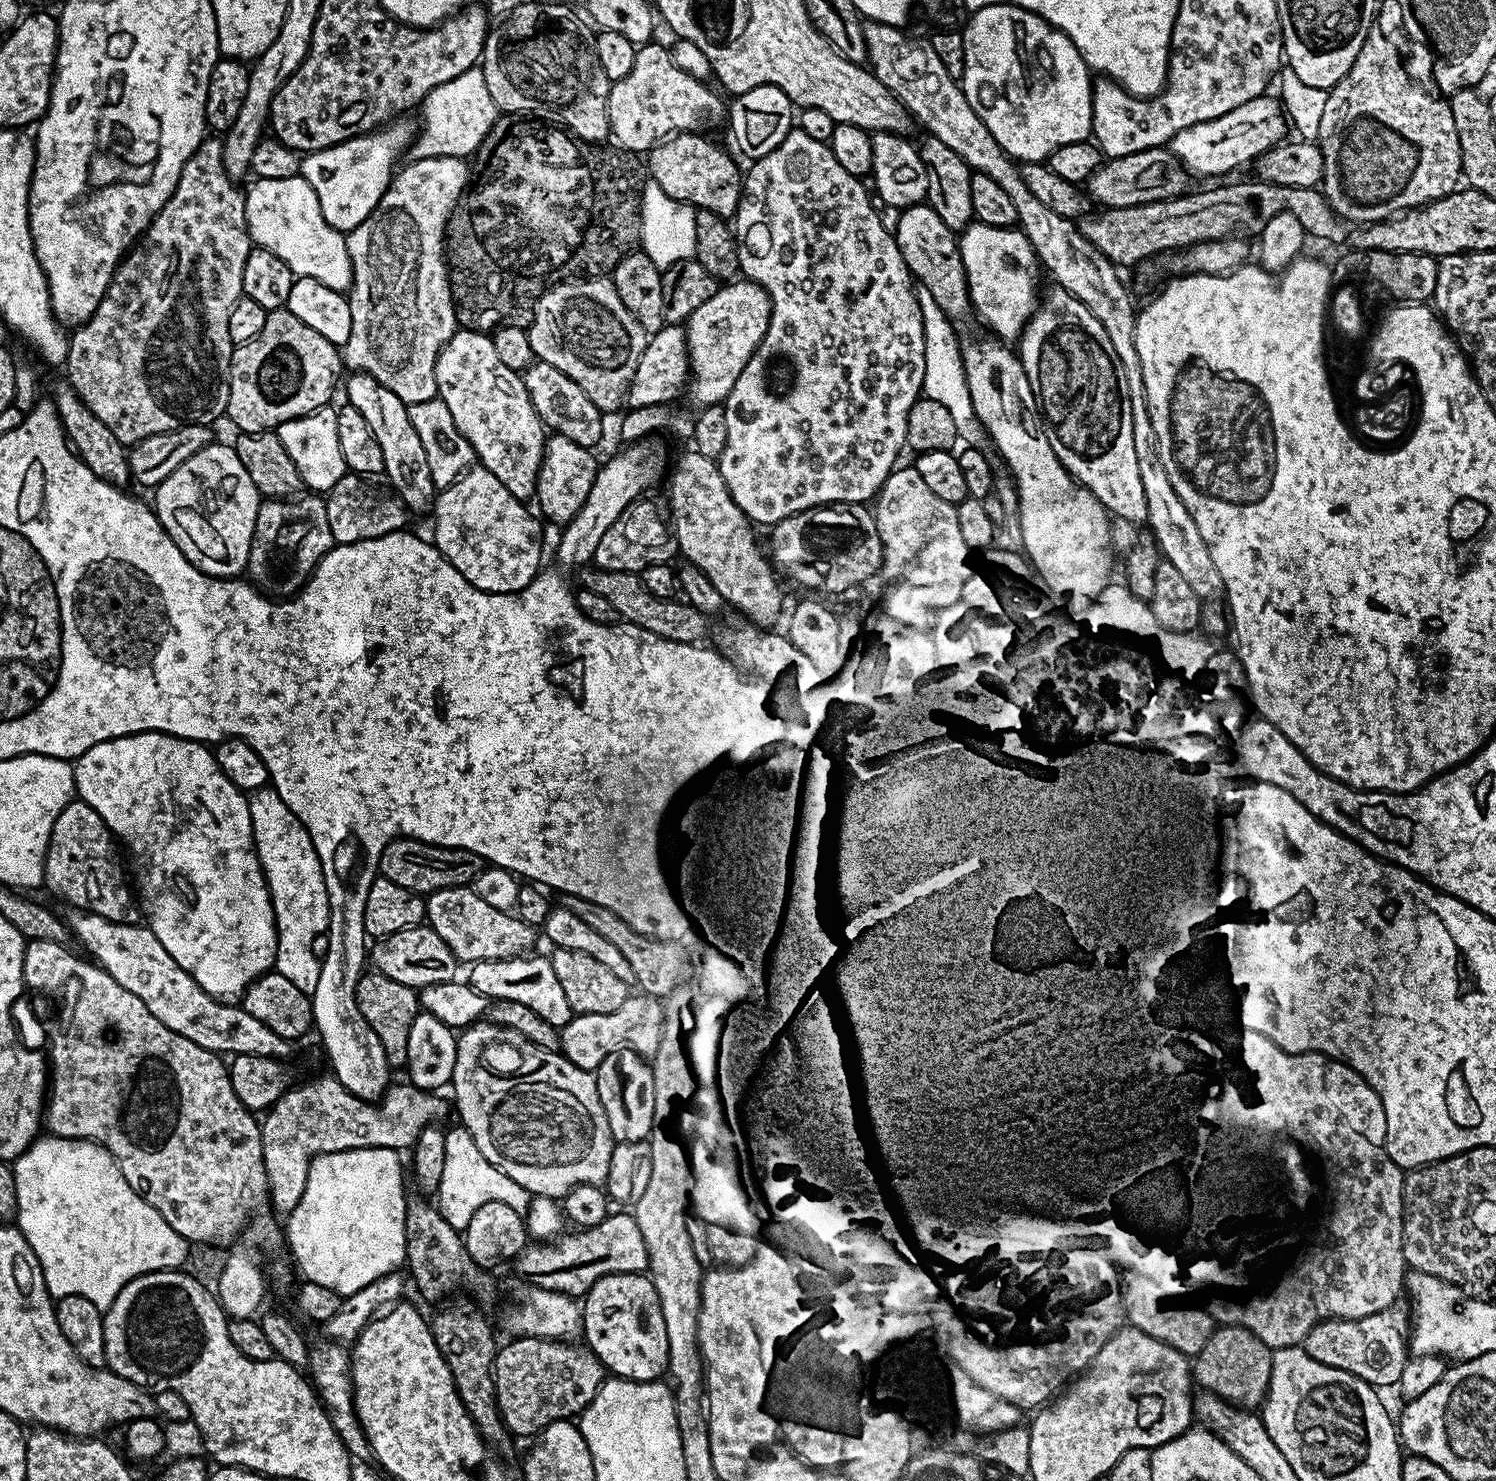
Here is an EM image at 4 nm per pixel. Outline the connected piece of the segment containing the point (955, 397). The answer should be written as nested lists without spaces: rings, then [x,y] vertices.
[[[922,287],[916,288],[918,306],[922,310],[922,334],[926,342],[926,374],[924,375],[923,395],[934,402],[942,402],[950,410],[950,418],[958,425],[964,420],[976,417],[974,402],[970,398],[970,386],[966,382],[966,370],[962,358],[962,340],[956,337],[953,317],[947,316],[934,302],[934,294]]]

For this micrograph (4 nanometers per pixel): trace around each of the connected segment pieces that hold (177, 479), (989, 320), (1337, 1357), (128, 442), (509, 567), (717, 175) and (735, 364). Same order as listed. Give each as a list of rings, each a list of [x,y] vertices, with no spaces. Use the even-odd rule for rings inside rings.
[[[231,443],[207,444],[194,458],[186,458],[170,478],[166,478],[154,489],[156,505],[154,511],[159,527],[178,546],[182,554],[186,554],[189,565],[204,573],[205,576],[217,578],[236,578],[248,567],[250,542],[254,538],[254,526],[258,518],[258,510],[262,503],[260,491],[250,482],[250,474],[246,474],[246,466],[238,458],[235,447]]]
[[[973,222],[959,233],[958,243],[968,279],[971,307],[986,327],[997,332],[993,333],[1001,341],[1015,341],[1036,311],[1041,291],[1042,265],[1036,259],[1031,242],[1019,227],[999,228]]]
[[[1393,1306],[1361,1320],[1323,1320],[1310,1330],[1302,1345],[1310,1358],[1346,1370],[1377,1390],[1399,1385],[1410,1359],[1410,1316]]]
[[[206,138],[198,146],[187,162],[182,166],[178,184],[162,210],[150,222],[150,226],[143,236],[136,241],[134,250],[129,251],[112,275],[112,284],[106,290],[100,304],[94,310],[89,320],[71,333],[68,342],[67,383],[94,410],[94,415],[114,433],[114,438],[125,446],[131,446],[150,438],[154,434],[162,434],[166,430],[174,430],[178,426],[187,424],[215,425],[219,416],[223,417],[228,410],[228,364],[232,361],[233,342],[230,338],[230,310],[234,302],[238,302],[244,295],[242,286],[242,270],[246,270],[246,258],[253,250],[253,243],[246,228],[245,193],[241,185],[232,179],[232,175],[224,165],[224,146],[219,139]]]
[[[473,466],[449,488],[439,489],[434,505],[436,521],[432,524],[436,550],[477,592],[523,592],[542,568],[541,521],[528,506],[510,494],[490,470]]]
[[[677,132],[657,143],[647,153],[646,168],[652,171],[651,179],[670,198],[690,204],[695,209],[705,208],[723,218],[736,215],[742,191],[742,168],[732,161],[724,148],[696,132]]]
[[[736,278],[717,287],[716,293],[698,310],[689,314],[686,321],[688,338],[688,362],[690,365],[690,389],[696,406],[723,404],[730,394],[742,366],[752,357],[752,351],[760,345],[768,325],[772,304],[760,285],[747,278]]]

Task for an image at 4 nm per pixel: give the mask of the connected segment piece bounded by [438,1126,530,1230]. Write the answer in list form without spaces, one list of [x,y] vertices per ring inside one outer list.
[[[463,1126],[455,1127],[449,1127],[444,1133],[446,1162],[442,1165],[442,1182],[438,1193],[438,1207],[442,1218],[446,1218],[446,1222],[450,1222],[454,1229],[466,1229],[474,1210],[486,1202],[504,1202],[514,1211],[524,1214],[528,1209],[530,1193],[518,1186],[514,1178],[506,1178],[502,1170],[490,1166],[490,1162],[486,1162],[486,1158],[482,1158],[482,1154],[474,1146],[474,1138],[470,1138],[468,1131]]]

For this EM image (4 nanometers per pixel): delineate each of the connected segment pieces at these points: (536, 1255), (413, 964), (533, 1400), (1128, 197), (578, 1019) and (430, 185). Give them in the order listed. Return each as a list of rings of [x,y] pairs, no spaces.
[[[624,1210],[613,1211],[598,1226],[573,1231],[573,1236],[561,1235],[551,1242],[536,1242],[525,1247],[515,1257],[516,1272],[521,1281],[527,1281],[544,1290],[561,1292],[573,1298],[583,1298],[603,1276],[648,1272],[648,1251],[642,1232],[638,1230],[635,1215]]]
[[[430,927],[403,928],[389,936],[379,937],[373,944],[376,945],[370,948],[371,967],[402,986],[419,990],[438,982],[457,979],[456,956]]]
[[[538,1337],[512,1338],[509,1344],[499,1349],[496,1354],[496,1365],[492,1368],[492,1377],[496,1387],[498,1410],[513,1437],[535,1437],[537,1433],[559,1420],[579,1417],[588,1404],[604,1385],[606,1369],[603,1362],[587,1346],[576,1342],[565,1342],[563,1339],[540,1339]]]
[[[1167,147],[1151,148],[1101,163],[1097,172],[1086,181],[1086,192],[1097,205],[1104,208],[1125,208],[1185,195],[1190,188],[1188,180],[1188,169],[1173,152]]]
[[[630,994],[618,1010],[610,1014],[576,1014],[572,1021],[559,1029],[559,1051],[582,1070],[595,1073],[597,1066],[612,1052],[628,1048],[638,1055],[651,1058],[658,1050],[658,1038],[662,1034],[664,1009],[661,1001],[654,996]]]
[[[438,156],[425,160],[412,160],[404,169],[402,168],[393,175],[392,183],[382,194],[378,206],[374,206],[371,214],[346,236],[348,253],[352,263],[352,286],[346,293],[350,306],[350,338],[346,338],[346,342],[342,345],[342,360],[347,367],[349,364],[349,369],[352,372],[370,374],[370,378],[374,378],[379,384],[386,386],[386,390],[394,390],[394,394],[398,394],[398,398],[402,398],[404,404],[410,405],[437,399],[436,379],[434,378],[436,358],[444,343],[458,330],[455,304],[452,301],[451,289],[448,286],[448,270],[444,257],[440,254],[440,230],[442,226],[448,224],[452,213],[457,211],[460,197],[463,196],[464,190],[468,186],[470,168],[459,156]]]

